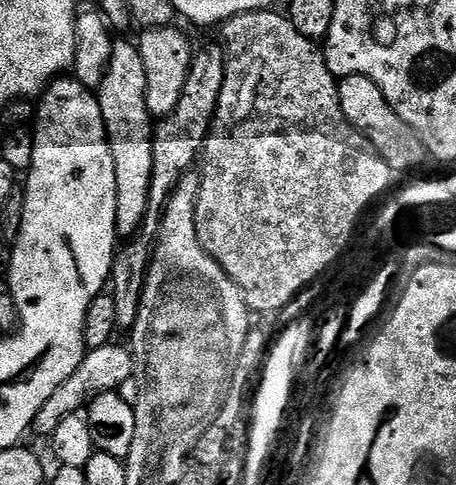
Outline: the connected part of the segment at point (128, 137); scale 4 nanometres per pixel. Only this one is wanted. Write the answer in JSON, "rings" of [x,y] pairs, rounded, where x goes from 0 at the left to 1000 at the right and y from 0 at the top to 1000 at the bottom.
{"rings":[[[254,82],[246,89],[241,132],[224,157],[224,173],[208,188],[215,214],[224,223],[224,247],[241,297],[241,322],[250,322],[250,379],[254,381],[254,489],[287,495],[309,480],[316,447],[329,421],[329,371],[336,355],[338,289],[333,272],[338,245],[320,223],[320,138],[311,132],[311,107],[296,85]]]}

